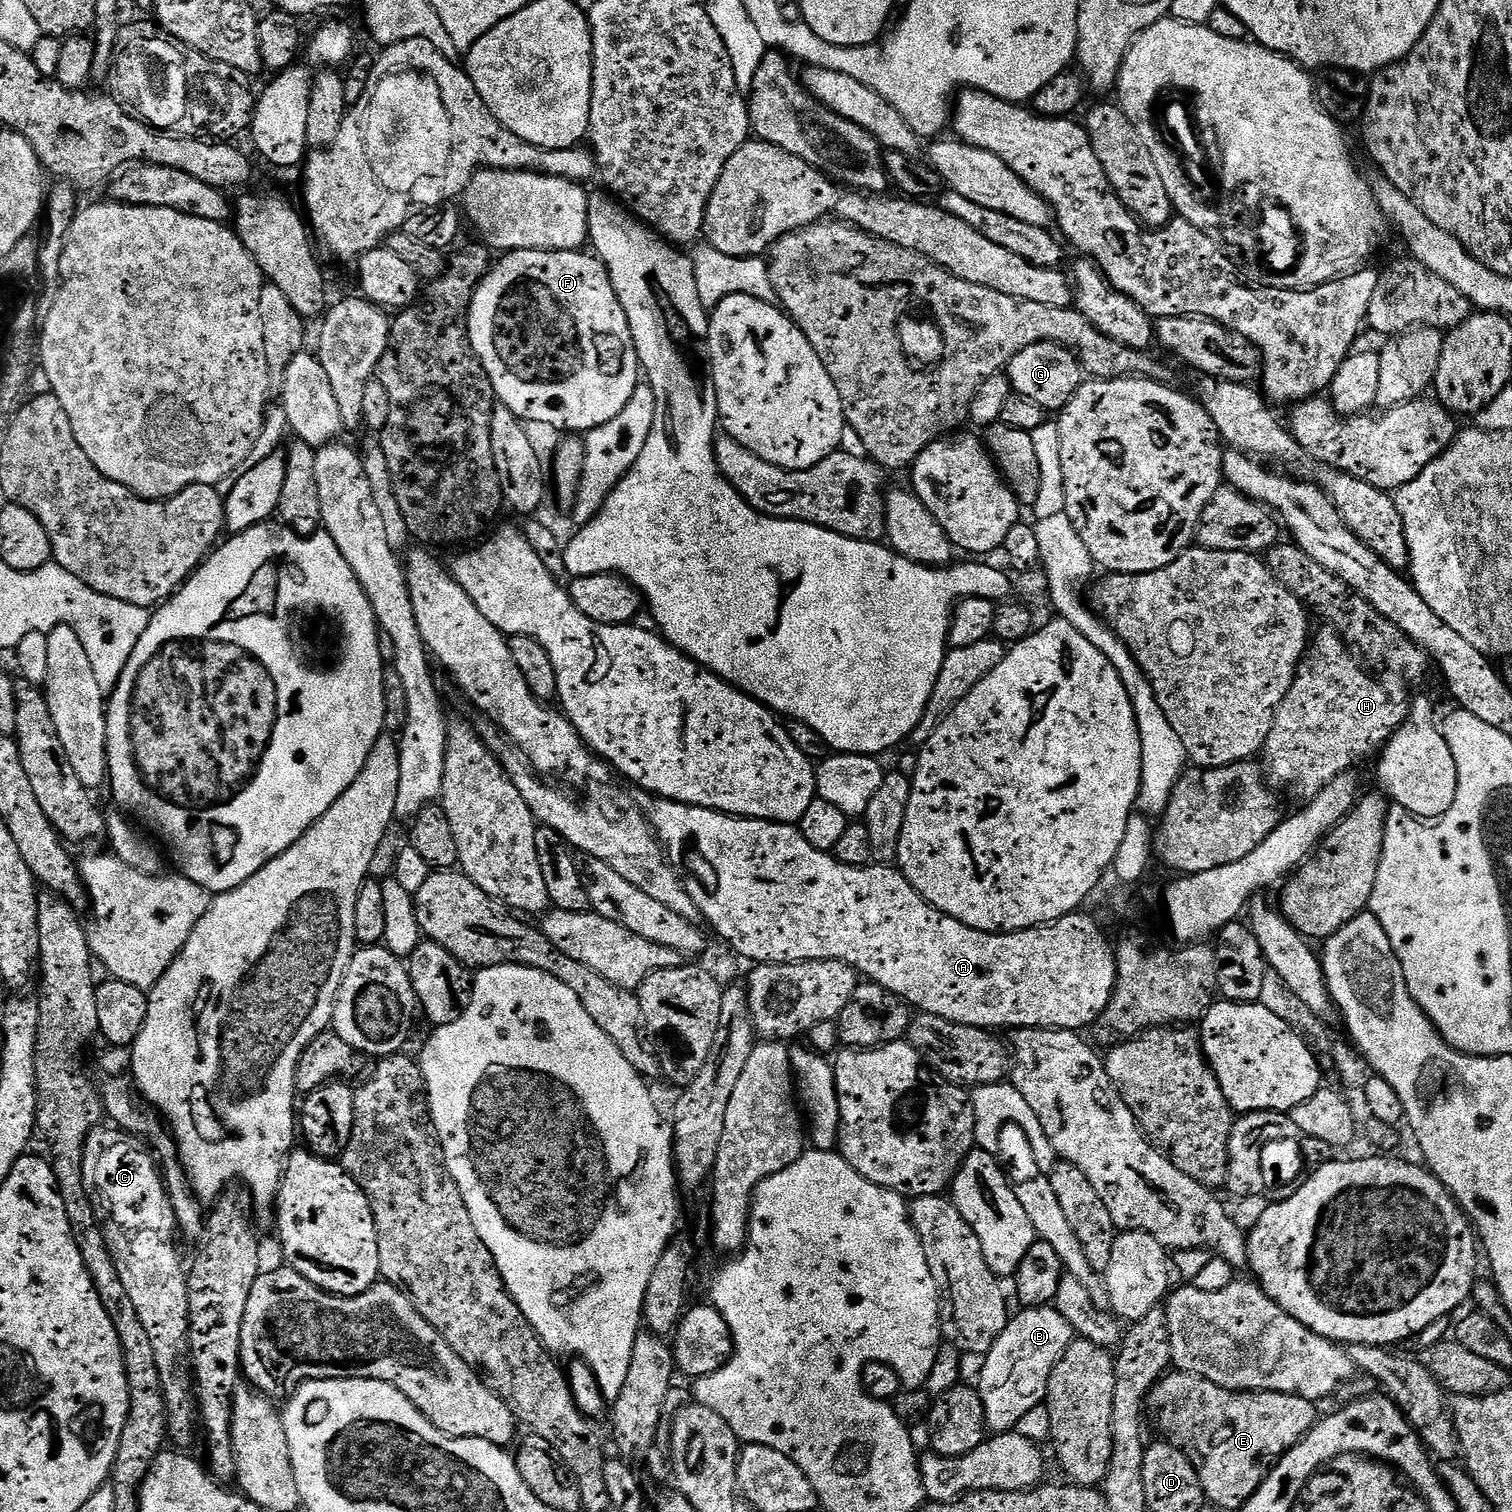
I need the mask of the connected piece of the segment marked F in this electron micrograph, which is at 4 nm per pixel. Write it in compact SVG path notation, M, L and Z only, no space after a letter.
M518 250L501 255L484 275L484 281L476 287L476 293L472 295L472 304L468 308L468 337L490 378L495 399L529 425L545 424L548 428L561 428L561 433L564 434L585 434L592 428L610 422L625 408L635 388L642 382L642 369L634 346L630 322L626 318L626 310L622 310L622 302L618 302L618 294L608 277L608 267L599 256L595 254L587 256L586 253L584 250L574 252Z

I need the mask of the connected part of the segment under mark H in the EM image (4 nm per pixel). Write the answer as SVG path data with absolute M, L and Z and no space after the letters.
M1331 626L1322 627L1317 632L1315 629L1306 658L1297 667L1296 681L1274 714L1262 753L1262 768L1267 783L1277 789L1285 788L1293 792L1300 802L1314 799L1330 782L1334 782L1334 778L1345 775L1371 752L1379 753L1410 715L1407 694L1391 692L1382 681L1375 680L1371 676L1373 673L1362 666L1340 634Z

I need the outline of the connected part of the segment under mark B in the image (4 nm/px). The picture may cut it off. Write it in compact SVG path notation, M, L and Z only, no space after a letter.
M1052 1306L1024 1308L1009 1319L1006 1330L1002 1330L994 1346L983 1357L984 1365L980 1368L978 1391L986 1422L993 1433L1015 1430L1030 1410L1045 1403L1050 1374L1073 1339L1070 1322L1066 1322L1066 1318Z

